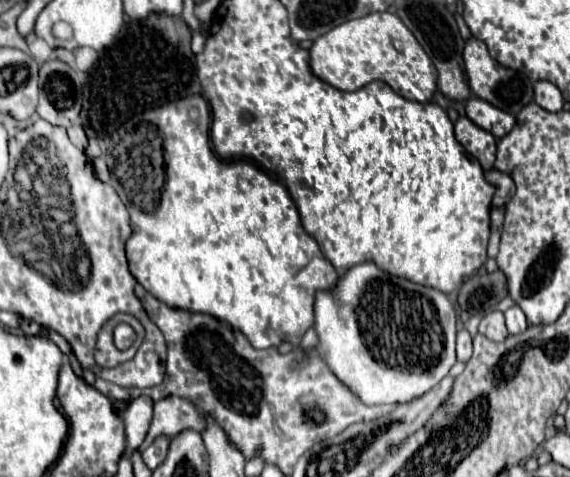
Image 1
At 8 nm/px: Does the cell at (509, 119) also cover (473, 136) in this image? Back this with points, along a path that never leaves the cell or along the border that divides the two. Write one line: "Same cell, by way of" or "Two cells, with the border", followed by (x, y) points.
Two cells, with the border (466, 116), (468, 116), (478, 127), (485, 129), (486, 131), (488, 131), (488, 133), (492, 133), (492, 135), (495, 135), (497, 137), (497, 140)

